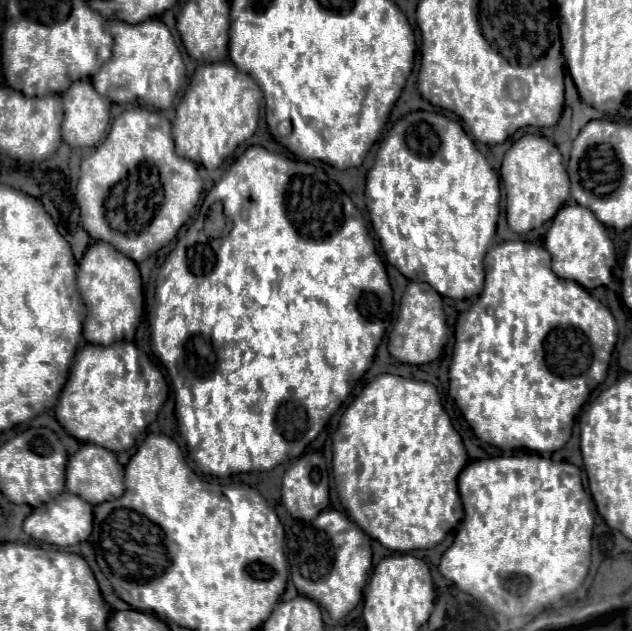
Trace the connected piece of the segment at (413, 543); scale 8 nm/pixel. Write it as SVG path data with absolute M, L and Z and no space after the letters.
M388 373L374 377L344 411L332 439L332 473L340 501L348 517L386 549L430 549L460 524L464 511L456 479L468 463L468 455L432 383Z

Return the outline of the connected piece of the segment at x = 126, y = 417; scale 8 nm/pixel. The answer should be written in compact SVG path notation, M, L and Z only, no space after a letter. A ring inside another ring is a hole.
M128 341L108 347L86 344L76 353L68 383L56 405L56 419L78 441L96 443L120 453L130 449L136 443L136 437L156 419L168 393L169 387L161 368L156 371L150 356L135 344Z

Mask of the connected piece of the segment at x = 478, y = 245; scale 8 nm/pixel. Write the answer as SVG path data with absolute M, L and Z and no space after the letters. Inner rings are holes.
M414 111L396 121L366 177L366 207L386 261L406 279L424 281L450 299L470 299L482 291L484 255L500 215L500 181L460 123L428 111Z

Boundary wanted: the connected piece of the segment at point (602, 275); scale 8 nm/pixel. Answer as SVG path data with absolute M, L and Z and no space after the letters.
M578 203L564 205L552 219L544 245L552 255L552 271L558 277L572 279L584 289L596 289L612 281L612 267L616 263L614 243L606 235L604 225L594 217L592 211L588 211L588 207L580 207Z

